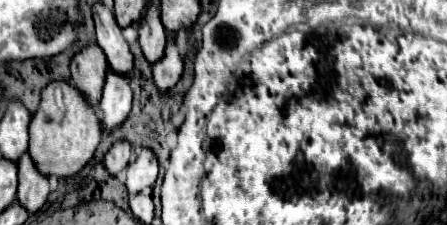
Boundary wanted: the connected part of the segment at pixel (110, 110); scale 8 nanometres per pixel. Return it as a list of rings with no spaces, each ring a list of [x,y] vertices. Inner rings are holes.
[[[106,71],[106,85],[100,99],[100,113],[102,113],[102,127],[104,133],[110,133],[118,127],[132,109],[132,87],[128,77],[118,77],[118,73]]]

